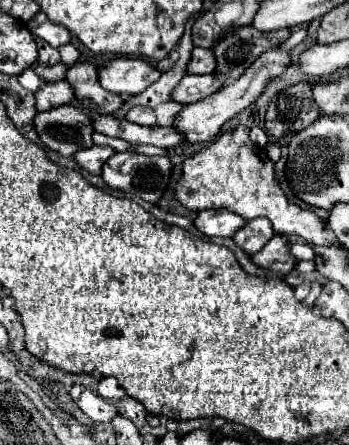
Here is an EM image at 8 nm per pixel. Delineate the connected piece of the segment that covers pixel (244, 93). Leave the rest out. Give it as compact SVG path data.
M271 49L269 53L263 53L255 61L255 65L251 65L251 69L247 69L247 73L243 73L243 77L239 77L239 81L235 81L231 85L223 85L217 93L209 95L207 99L199 101L199 103L183 105L183 109L173 119L173 129L177 129L179 135L183 135L183 139L187 143L205 143L205 141L211 141L219 133L221 125L225 121L229 121L231 117L235 117L237 113L241 113L245 107L249 107L261 95L261 91L267 85L267 81L273 79L273 77L283 75L289 63L291 63L291 57L285 51Z

